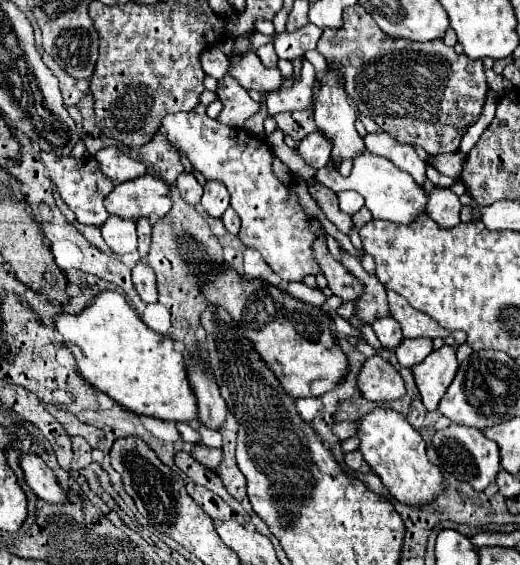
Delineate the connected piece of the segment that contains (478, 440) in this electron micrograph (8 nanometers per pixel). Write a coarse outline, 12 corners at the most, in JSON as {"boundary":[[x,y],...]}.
{"boundary":[[452,424],[434,434],[440,466],[482,492],[500,470],[496,442]]}

